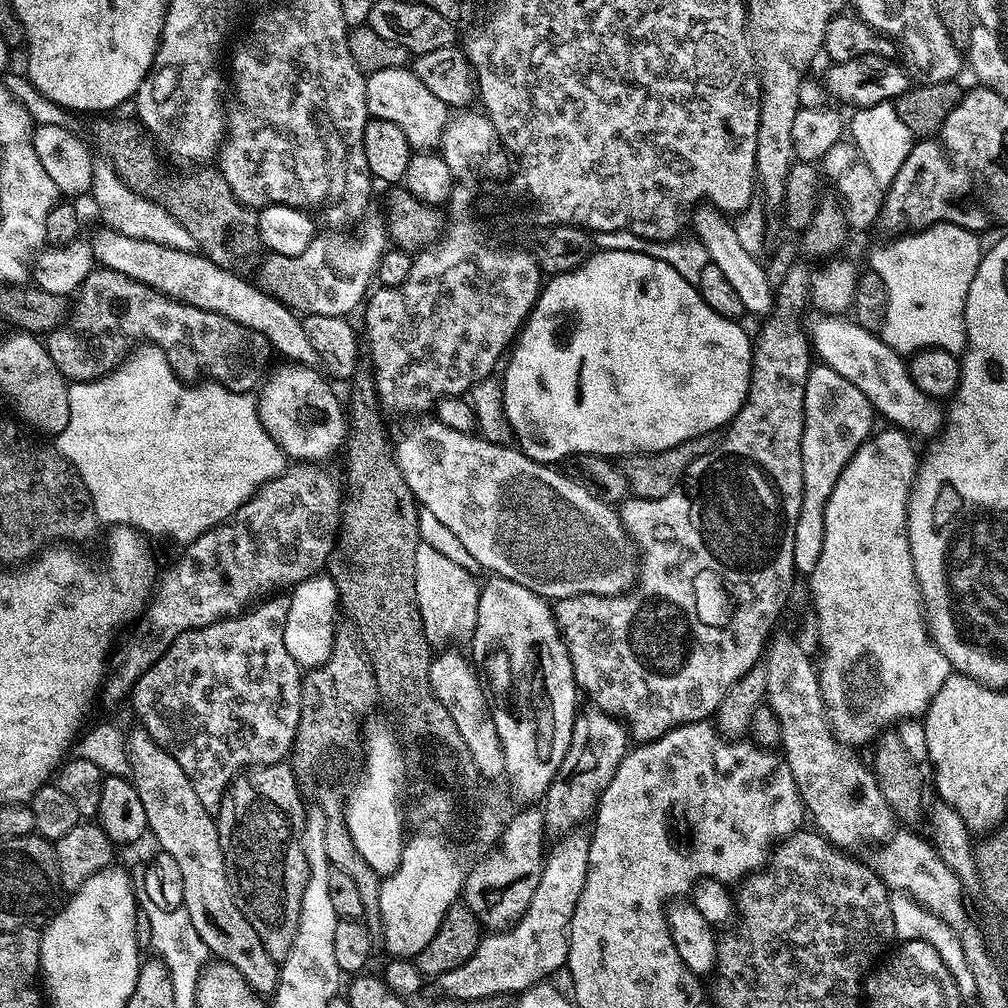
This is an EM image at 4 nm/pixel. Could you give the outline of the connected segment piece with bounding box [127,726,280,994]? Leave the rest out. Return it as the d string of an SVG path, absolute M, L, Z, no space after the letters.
M136 726L131 729L136 740L127 737L127 752L129 766L131 768L130 779L138 790L138 798L142 798L142 806L146 810L148 819L148 832L160 845L159 851L170 854L174 862L178 862L178 867L184 879L184 906L183 911L188 912L188 920L191 931L198 934L201 945L205 949L209 948L213 952L217 961L234 966L242 974L253 989L261 994L272 994L276 990L279 982L280 969L277 961L270 958L266 946L262 946L262 938L250 926L250 922L242 914L240 905L236 899L236 893L228 881L228 871L226 862L222 854L222 842L220 841L220 826L217 817L202 806L198 794L194 794L194 786L190 786L190 778L186 778L186 770L178 766L178 762L169 752L162 750L154 738L150 738L147 732L145 736L140 736L144 729Z

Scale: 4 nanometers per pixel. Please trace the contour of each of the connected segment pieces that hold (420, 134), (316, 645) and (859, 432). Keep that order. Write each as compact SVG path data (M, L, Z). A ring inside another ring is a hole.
M408 66L391 68L390 70L378 70L371 73L366 79L366 106L371 119L394 122L394 126L398 126L398 130L402 130L402 134L406 134L406 138L413 150L435 149L441 143L444 129L450 121L448 105L442 102L442 98L436 98L418 79L415 71Z
M326 574L312 576L306 582L297 584L291 589L283 642L290 656L303 669L316 668L329 660L338 631L338 625L336 625L338 607L339 596L336 584Z
M820 362L808 371L802 434L802 510L798 510L798 526L794 526L797 573L811 574L822 554L822 542L826 538L826 504L858 446L873 435L872 416L874 409L866 394L862 394L854 382L842 378L838 370Z

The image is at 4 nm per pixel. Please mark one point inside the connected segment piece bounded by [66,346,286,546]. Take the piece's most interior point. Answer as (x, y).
(190, 456)

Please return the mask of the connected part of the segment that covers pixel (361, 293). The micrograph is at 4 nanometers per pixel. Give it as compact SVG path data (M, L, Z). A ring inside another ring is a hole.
M370 229L361 240L351 240L340 234L316 234L306 250L296 257L278 253L265 255L260 264L258 284L297 314L347 317L348 312L356 307L357 311L365 303L384 251L386 236L381 229L380 232Z

